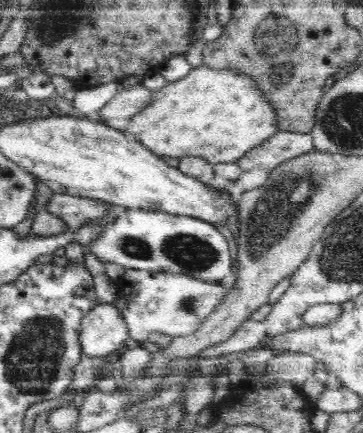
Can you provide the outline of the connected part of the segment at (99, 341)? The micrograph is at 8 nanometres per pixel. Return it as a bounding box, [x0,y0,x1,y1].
[80,303,129,357]

